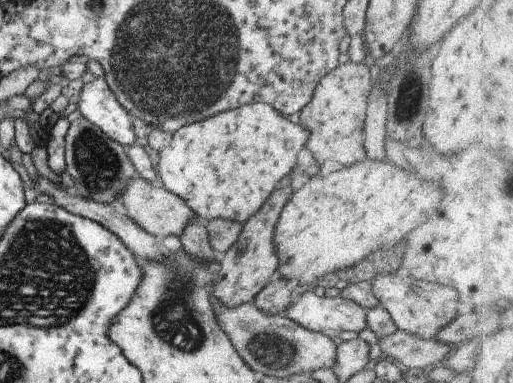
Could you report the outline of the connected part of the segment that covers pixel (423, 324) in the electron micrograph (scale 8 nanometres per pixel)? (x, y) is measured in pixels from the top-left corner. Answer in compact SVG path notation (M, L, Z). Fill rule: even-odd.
M405 272L378 276L370 285L378 305L389 313L395 327L411 336L431 340L457 315L455 293L446 286L414 279Z

